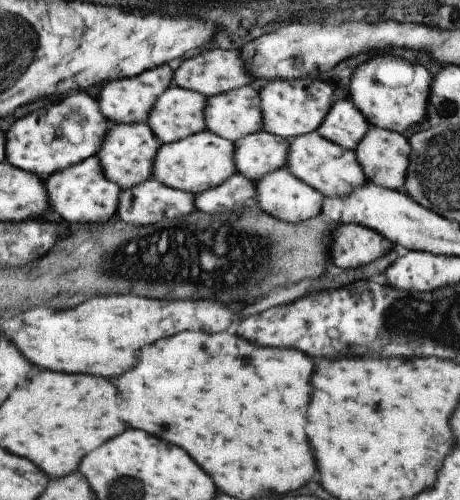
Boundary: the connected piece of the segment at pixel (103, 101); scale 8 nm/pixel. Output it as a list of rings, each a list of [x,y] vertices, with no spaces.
[[[163,64],[136,77],[119,79],[117,82],[107,84],[103,90],[97,92],[97,100],[100,104],[101,112],[113,123],[147,123],[151,109],[156,100],[165,92],[171,84],[174,71],[169,64]]]

